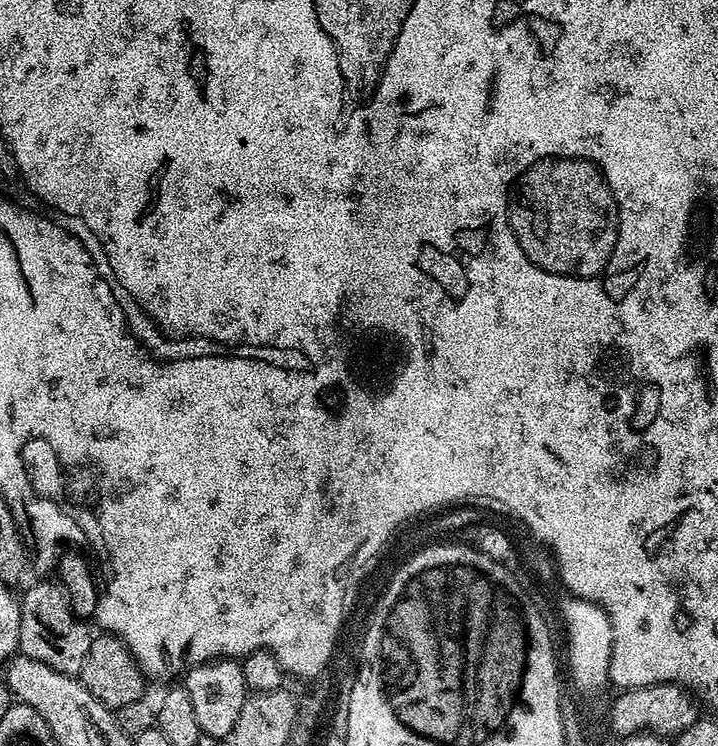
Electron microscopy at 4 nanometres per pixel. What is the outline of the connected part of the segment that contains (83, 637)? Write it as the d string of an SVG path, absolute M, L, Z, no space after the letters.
M43 580L37 581L36 584L20 598L19 653L32 661L43 662L59 673L79 675L92 640L91 631L88 632L87 628L74 618L70 608L70 594L54 588L52 584L45 584Z

